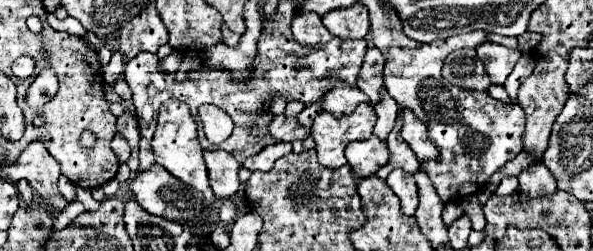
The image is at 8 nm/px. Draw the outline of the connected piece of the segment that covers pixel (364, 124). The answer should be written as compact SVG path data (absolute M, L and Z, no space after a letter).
M360 103L354 113L332 117L330 113L322 111L314 119L310 129L316 151L318 163L324 167L342 167L346 165L344 149L350 141L362 141L372 135L372 127L376 123L376 111L368 103Z

